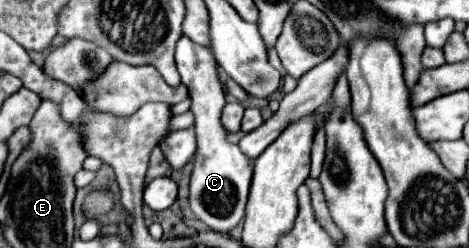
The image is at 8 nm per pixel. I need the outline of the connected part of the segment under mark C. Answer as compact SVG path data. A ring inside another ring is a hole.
M183 36L177 42L175 50L177 70L181 74L181 82L187 86L189 96L193 100L191 112L195 114L195 132L197 132L197 154L195 168L191 174L191 192L189 204L193 214L205 222L215 232L231 232L245 216L245 204L249 196L249 186L253 178L253 160L241 152L237 144L231 144L225 136L225 128L221 124L221 110L225 106L223 84L217 76L217 64L211 48L199 46Z

